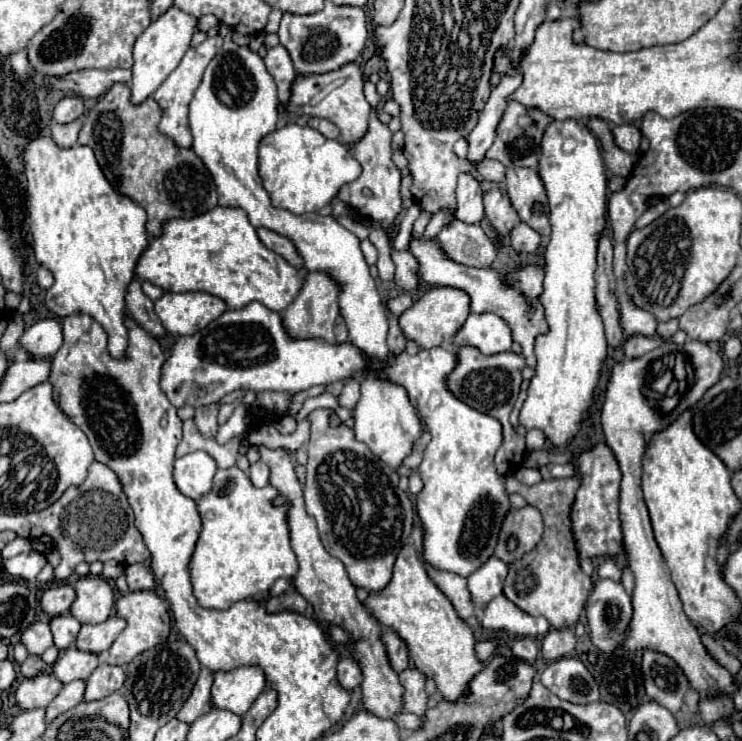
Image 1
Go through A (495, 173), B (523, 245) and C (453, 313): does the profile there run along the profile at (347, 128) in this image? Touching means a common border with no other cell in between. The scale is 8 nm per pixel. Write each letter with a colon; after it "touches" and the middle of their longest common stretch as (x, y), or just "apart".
A: apart
B: apart
C: apart

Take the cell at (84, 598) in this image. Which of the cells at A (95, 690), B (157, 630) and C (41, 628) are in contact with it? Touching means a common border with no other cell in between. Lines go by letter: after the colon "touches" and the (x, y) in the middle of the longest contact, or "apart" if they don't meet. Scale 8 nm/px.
A: apart
B: touches (114, 604)
C: apart

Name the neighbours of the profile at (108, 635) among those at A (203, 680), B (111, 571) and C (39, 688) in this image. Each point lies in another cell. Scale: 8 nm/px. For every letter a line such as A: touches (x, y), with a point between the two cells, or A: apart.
A: apart
B: apart
C: apart

